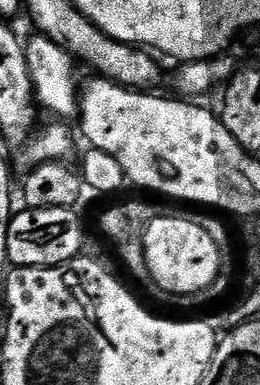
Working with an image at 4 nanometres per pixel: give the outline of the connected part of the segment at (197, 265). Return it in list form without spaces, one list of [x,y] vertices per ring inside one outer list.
[[[156,218],[149,221],[144,233],[144,259],[148,265],[148,278],[156,281],[160,290],[168,294],[196,294],[213,285],[220,275],[221,256],[218,252],[218,244],[210,240],[210,232],[200,226],[199,221],[191,222],[188,218]]]

